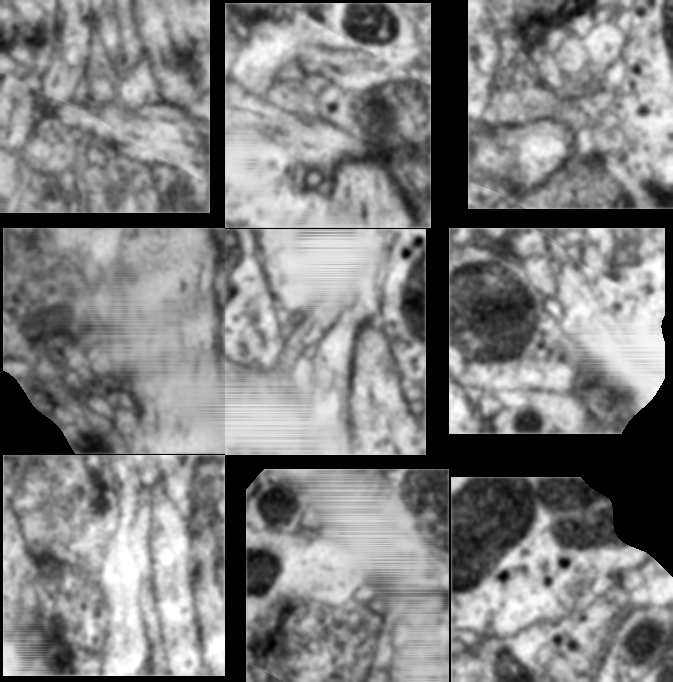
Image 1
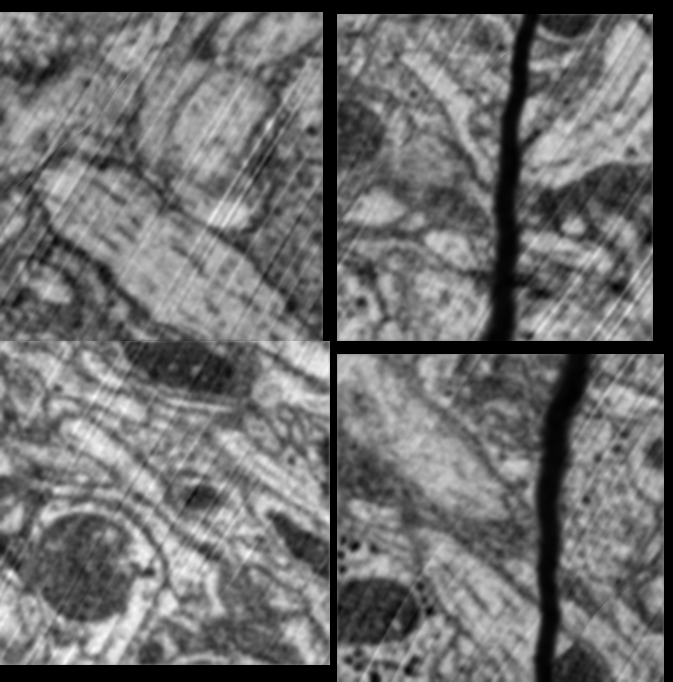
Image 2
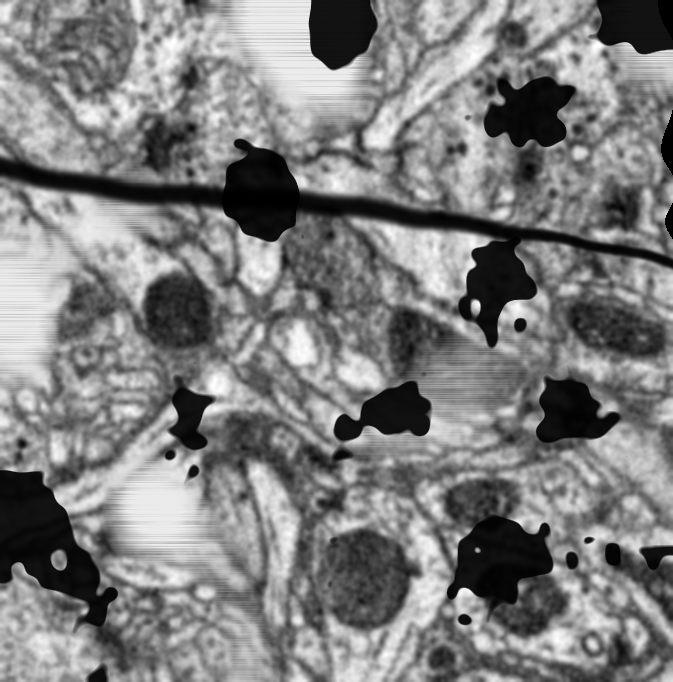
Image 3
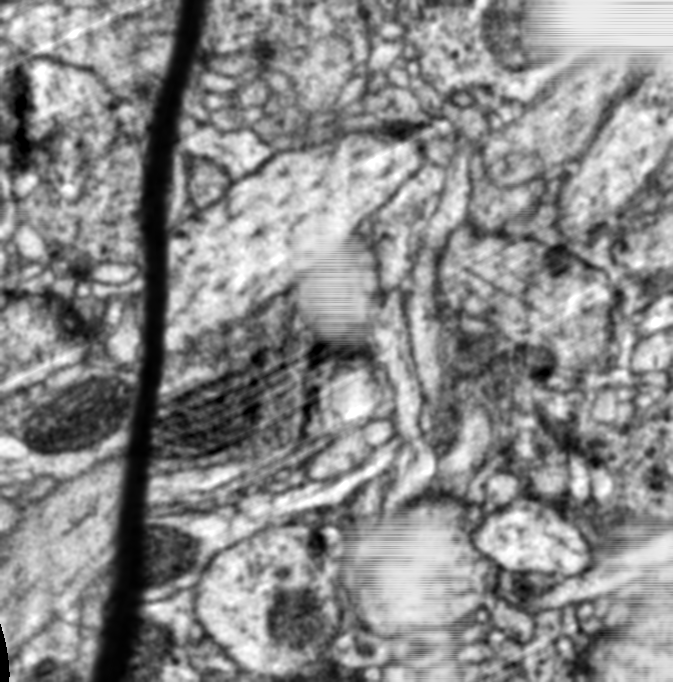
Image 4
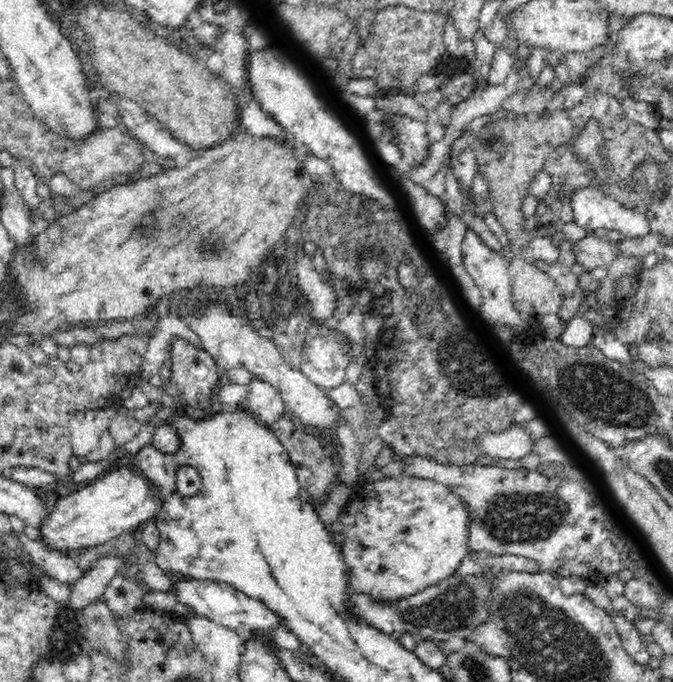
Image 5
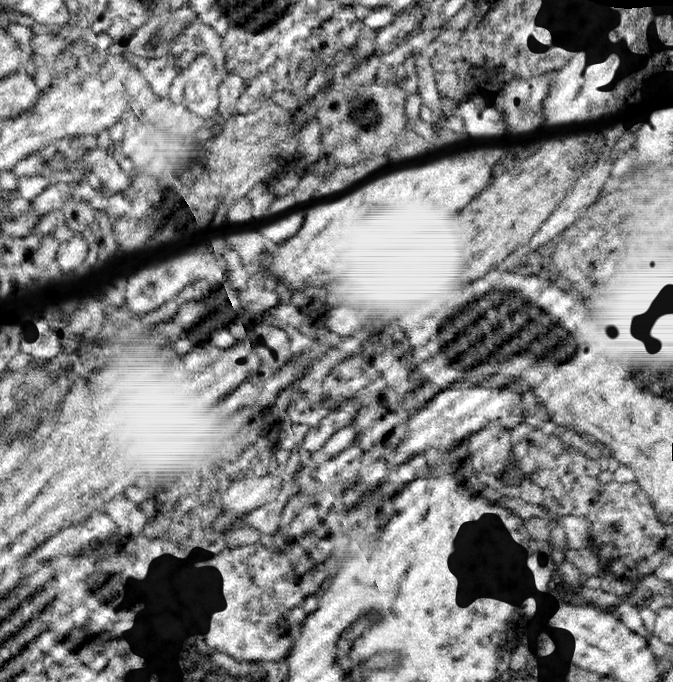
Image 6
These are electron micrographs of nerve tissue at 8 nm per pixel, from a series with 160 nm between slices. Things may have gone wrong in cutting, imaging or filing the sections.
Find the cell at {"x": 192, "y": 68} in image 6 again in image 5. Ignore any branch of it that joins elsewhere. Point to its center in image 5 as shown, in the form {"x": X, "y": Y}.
{"x": 470, "y": 2}

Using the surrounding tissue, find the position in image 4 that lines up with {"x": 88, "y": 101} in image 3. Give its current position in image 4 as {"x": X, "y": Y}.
{"x": 524, "y": 91}

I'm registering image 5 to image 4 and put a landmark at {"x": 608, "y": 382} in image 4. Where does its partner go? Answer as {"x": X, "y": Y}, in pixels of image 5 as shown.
{"x": 71, "y": 332}

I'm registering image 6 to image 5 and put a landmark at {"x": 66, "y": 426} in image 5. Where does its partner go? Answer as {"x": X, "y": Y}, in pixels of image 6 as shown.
{"x": 602, "y": 533}

